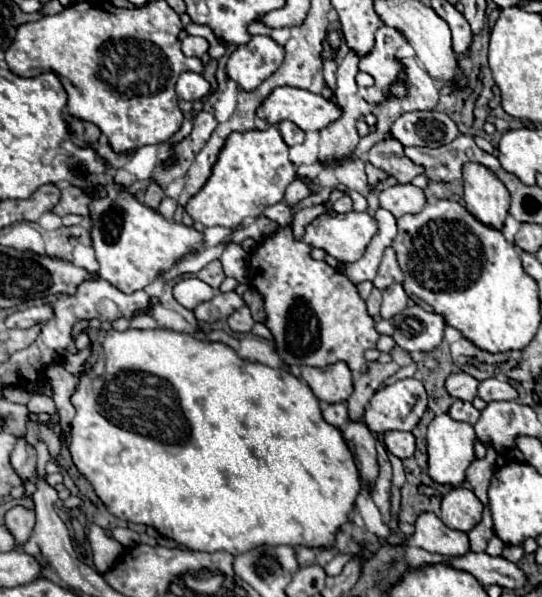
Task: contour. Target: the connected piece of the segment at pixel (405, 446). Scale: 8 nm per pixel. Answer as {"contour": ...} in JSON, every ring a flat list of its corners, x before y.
{"contour":[[388,431,384,435,384,443,386,443,386,449,400,459,414,455,414,449,416,449,414,435,406,433,406,431]]}

